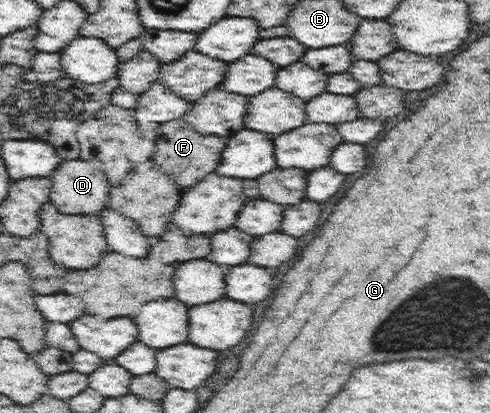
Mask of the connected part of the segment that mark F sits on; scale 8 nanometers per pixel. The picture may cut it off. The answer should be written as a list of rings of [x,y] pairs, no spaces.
[[[183,118],[164,123],[160,127],[159,139],[156,143],[154,158],[157,163],[171,173],[173,179],[185,189],[201,183],[207,175],[216,173],[223,159],[225,143],[229,137],[201,135],[188,121]]]

